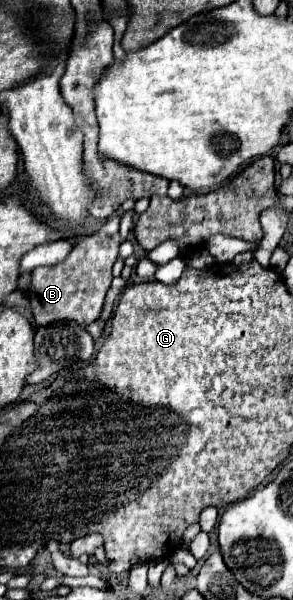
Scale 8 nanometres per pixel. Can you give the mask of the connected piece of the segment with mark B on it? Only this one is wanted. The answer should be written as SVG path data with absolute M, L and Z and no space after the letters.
M114 216L98 232L88 234L72 248L66 260L54 266L38 266L32 270L26 294L36 326L44 326L54 320L74 320L82 326L88 326L100 316L104 296L112 282L112 264L118 258L118 222L120 218Z

